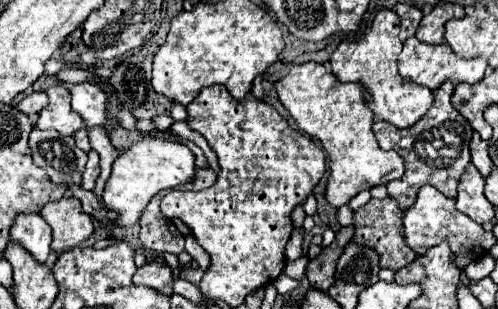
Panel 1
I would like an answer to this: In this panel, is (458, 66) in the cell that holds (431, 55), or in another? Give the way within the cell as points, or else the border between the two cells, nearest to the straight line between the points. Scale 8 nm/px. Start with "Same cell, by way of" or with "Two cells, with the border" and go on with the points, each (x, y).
Same cell, by way of (447, 56)

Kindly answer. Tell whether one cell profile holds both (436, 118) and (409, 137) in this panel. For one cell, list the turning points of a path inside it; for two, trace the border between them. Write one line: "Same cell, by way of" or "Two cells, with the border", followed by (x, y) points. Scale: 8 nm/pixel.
Same cell, by way of (424, 125)

